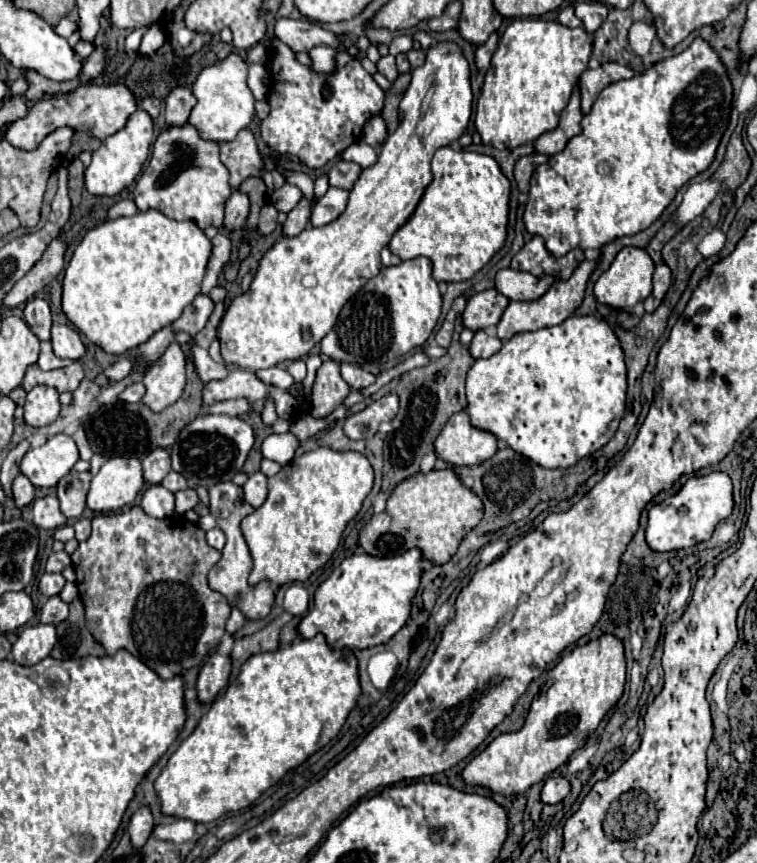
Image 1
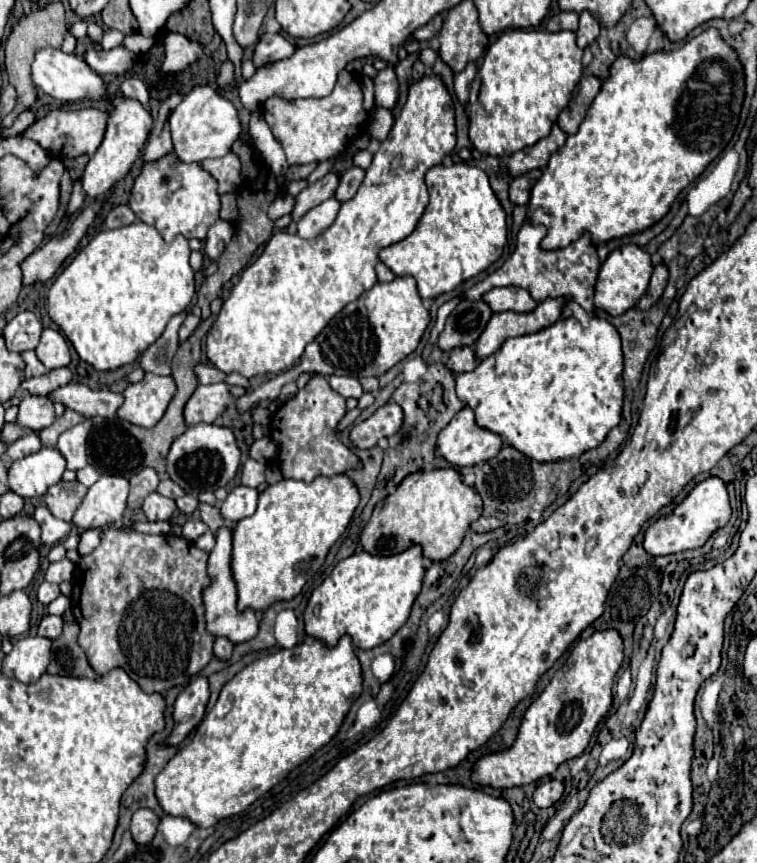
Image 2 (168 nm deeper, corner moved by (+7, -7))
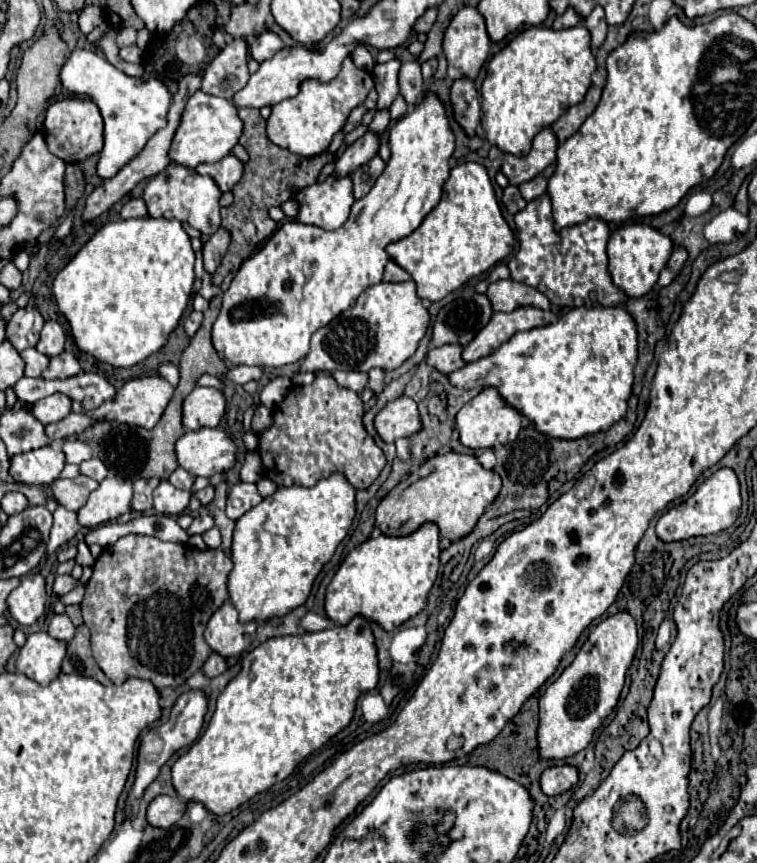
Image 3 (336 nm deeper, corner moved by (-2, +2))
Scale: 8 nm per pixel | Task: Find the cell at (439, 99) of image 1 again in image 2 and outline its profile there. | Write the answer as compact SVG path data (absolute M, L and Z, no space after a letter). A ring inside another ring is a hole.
M431 72L409 86L407 102L399 118L395 120L379 152L373 156L373 164L369 166L357 194L341 204L337 220L311 240L305 240L289 230L275 232L267 242L263 254L243 270L241 280L233 286L231 296L223 302L217 320L207 332L205 352L210 363L225 374L239 372L245 378L259 374L277 374L285 368L291 368L301 358L305 346L315 340L315 336L329 324L329 320L377 282L375 264L379 250L407 238L413 232L429 202L427 186L423 180L425 172L431 166L441 164L445 154L455 148L455 142L457 134L453 98L443 84L443 78ZM397 156L401 156L401 168L391 168L391 160Z

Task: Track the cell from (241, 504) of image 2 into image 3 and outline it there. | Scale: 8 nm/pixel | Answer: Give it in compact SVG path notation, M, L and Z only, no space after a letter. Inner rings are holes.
M238 483L232 487L228 493L228 503L226 503L226 515L230 519L240 519L246 511L256 507L262 501L258 489L254 483Z

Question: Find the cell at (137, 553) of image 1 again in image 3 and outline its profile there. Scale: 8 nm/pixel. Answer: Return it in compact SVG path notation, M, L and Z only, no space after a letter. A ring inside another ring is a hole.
M126 535L104 549L92 567L92 579L86 585L86 595L80 603L84 623L92 635L92 651L98 667L114 683L124 683L130 677L148 679L160 691L164 687L180 687L196 673L212 649L204 641L204 629L210 615L228 601L226 579L232 571L232 559L222 549L196 551L190 545L166 543L146 535Z

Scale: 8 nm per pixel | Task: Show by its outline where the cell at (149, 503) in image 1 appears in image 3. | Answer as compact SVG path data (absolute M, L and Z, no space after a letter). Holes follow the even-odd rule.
M160 481L160 485L154 491L154 509L164 515L180 515L186 511L190 503L190 491L178 489L168 481Z

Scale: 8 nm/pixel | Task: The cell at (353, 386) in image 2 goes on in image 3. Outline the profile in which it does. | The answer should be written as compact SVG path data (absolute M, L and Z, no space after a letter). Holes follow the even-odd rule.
M334 371L332 377L336 379L338 387L352 389L356 393L362 393L366 383L368 383L368 375L362 373L362 371Z

